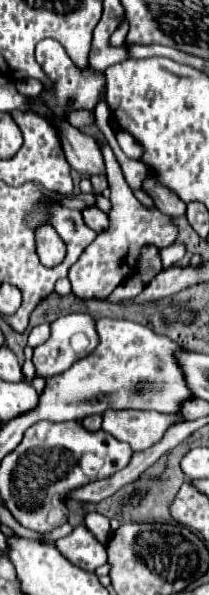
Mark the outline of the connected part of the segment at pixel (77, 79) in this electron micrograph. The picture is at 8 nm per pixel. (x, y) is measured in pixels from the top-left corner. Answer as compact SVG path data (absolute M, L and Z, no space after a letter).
M44 40L36 46L36 62L42 66L42 70L50 76L50 80L54 82L54 94L42 92L40 98L44 98L44 102L48 102L48 106L52 108L52 112L58 118L64 118L64 110L68 108L84 108L84 110L94 110L100 94L104 92L106 86L106 78L104 74L96 74L94 70L84 70L80 72L74 62L68 58L64 46L60 46L60 42L56 40Z

